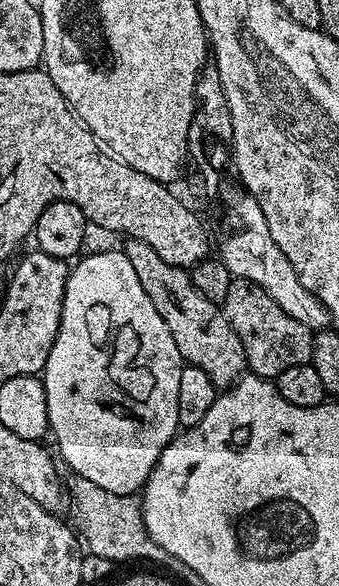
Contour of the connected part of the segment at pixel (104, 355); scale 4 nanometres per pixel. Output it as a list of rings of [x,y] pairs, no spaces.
[[[115,250],[115,252],[95,252],[92,256],[85,256],[78,261],[80,264],[76,268],[74,265],[67,273],[65,298],[61,310],[61,326],[41,373],[45,398],[48,400],[49,432],[52,437],[55,435],[55,444],[59,447],[60,452],[58,455],[61,460],[61,455],[63,455],[64,462],[72,468],[70,471],[74,475],[93,482],[93,486],[101,486],[101,490],[106,492],[133,496],[147,483],[161,454],[180,431],[177,418],[177,389],[181,387],[181,370],[185,366],[185,361],[181,350],[177,350],[177,342],[173,342],[173,334],[169,334],[169,326],[165,326],[165,321],[161,319],[161,314],[157,314],[153,302],[149,302],[149,294],[145,294],[141,282],[137,282],[137,274],[133,271],[133,266],[129,263],[126,254],[121,250]]]

